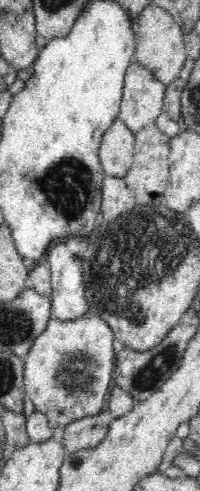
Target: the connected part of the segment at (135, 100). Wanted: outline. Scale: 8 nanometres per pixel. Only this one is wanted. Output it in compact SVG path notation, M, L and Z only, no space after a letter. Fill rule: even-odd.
M134 61L125 74L118 118L124 121L134 133L143 126L154 123L163 110L164 93L165 84L160 82L156 75L144 67L142 63Z

